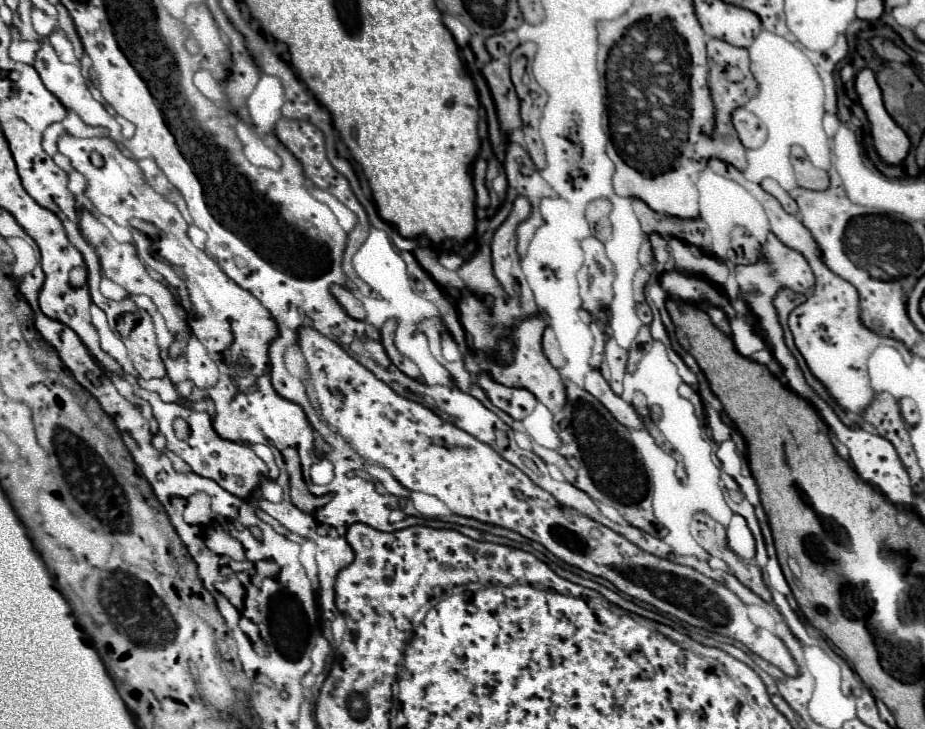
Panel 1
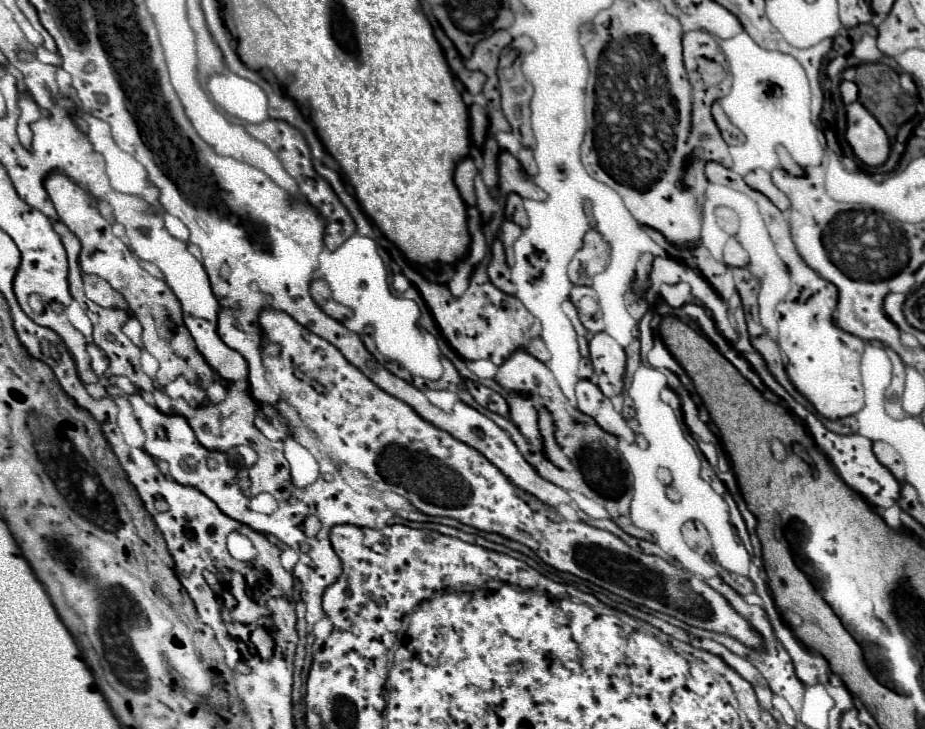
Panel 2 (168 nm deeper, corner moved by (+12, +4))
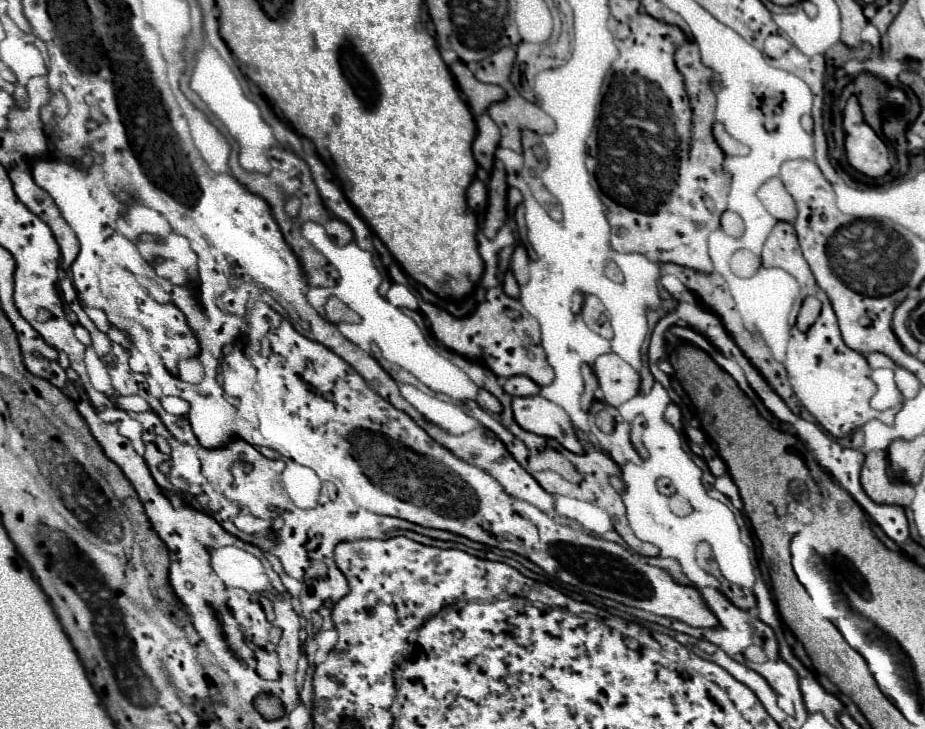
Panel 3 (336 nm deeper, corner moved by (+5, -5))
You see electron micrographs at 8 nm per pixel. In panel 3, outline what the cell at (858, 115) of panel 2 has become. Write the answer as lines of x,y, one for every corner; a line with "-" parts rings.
856,96
848,98
844,110
844,130
846,130
846,156
848,162
862,174
870,178
884,176
890,170
888,148
878,138
878,134
864,124
862,110

